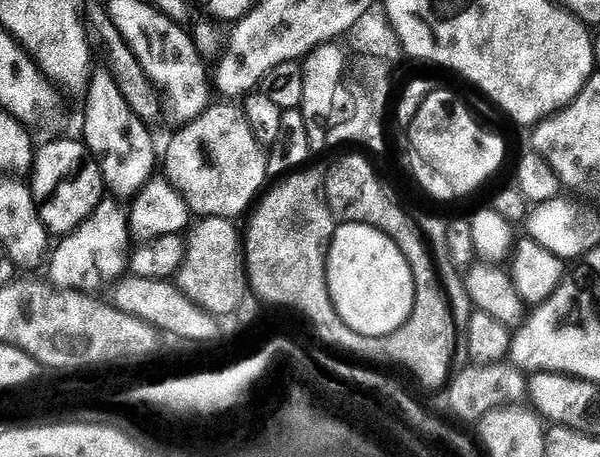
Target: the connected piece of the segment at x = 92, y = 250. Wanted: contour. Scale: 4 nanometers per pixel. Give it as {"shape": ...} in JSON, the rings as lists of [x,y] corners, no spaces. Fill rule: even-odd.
{"shape":[[[103,197],[94,215],[65,235],[59,246],[57,243],[53,247],[48,258],[49,281],[59,291],[98,292],[94,290],[117,283],[127,273],[128,259],[132,253],[130,220],[127,211],[119,204],[113,197]]]}

